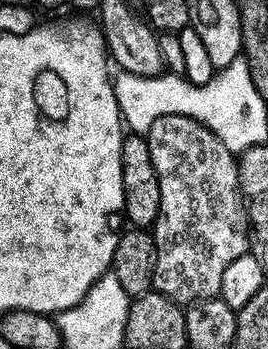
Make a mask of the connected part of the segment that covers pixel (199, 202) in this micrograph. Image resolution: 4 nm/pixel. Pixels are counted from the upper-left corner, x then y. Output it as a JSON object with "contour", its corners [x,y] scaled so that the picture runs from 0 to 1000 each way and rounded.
{"contour":[[[601,335],[567,358],[552,395],[567,473],[597,507],[597,622],[567,653],[590,716],[571,831],[683,885],[754,857],[817,854],[843,774],[940,719],[940,642],[896,530],[888,456],[806,381],[701,335]]]}

